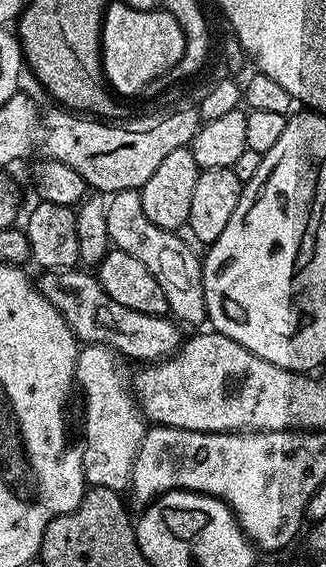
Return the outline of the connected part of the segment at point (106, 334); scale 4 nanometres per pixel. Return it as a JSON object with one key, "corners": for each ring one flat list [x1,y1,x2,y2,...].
{"corners":[[49,270,37,277,38,289,60,310,64,322,68,322,70,329,74,331,74,337,83,345,93,346,105,344,114,349,123,357,131,356,138,362,157,362,174,355,182,343,184,336,180,334,179,325,169,315,153,316,152,314,140,314,140,310,128,310,128,306,120,306,104,294,104,286,100,286,97,275,79,270,63,270,52,272]]}

